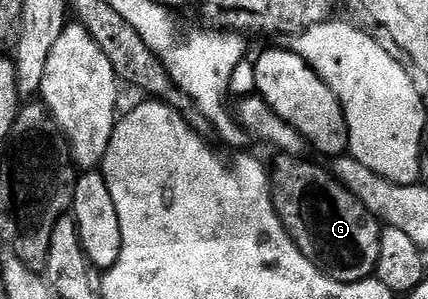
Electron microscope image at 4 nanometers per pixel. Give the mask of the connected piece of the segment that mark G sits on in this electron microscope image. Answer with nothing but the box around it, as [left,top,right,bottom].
[268,154,383,282]

